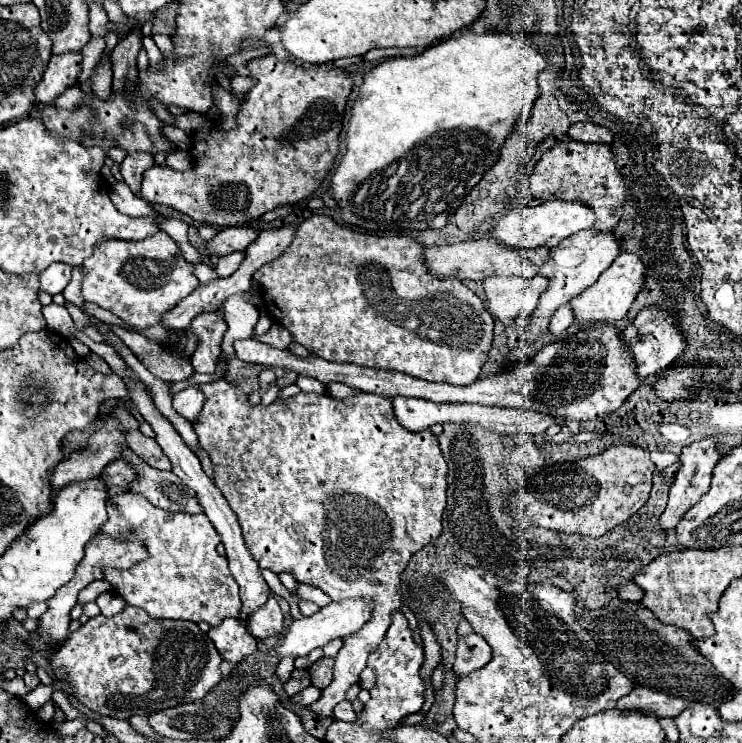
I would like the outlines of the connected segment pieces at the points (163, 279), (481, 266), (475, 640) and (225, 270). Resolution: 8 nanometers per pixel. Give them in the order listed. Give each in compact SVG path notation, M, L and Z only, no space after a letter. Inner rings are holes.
M158 231L142 241L104 241L94 249L94 255L88 257L82 267L84 301L92 301L102 309L112 311L136 333L158 345L170 337L170 329L166 325L162 327L162 315L168 313L168 309L174 309L180 299L188 297L188 293L200 285L194 275L194 265L182 257L178 243L164 231Z
M478 239L466 243L454 243L448 247L426 247L424 261L432 275L436 277L456 277L456 279L474 279L482 281L484 277L492 275L514 275L532 279L540 273L540 265L548 259L550 247L540 249L504 249L498 241L492 239Z
M470 633L462 639L458 639L454 673L464 677L464 675L484 667L490 659L492 659L492 649L486 645L486 641L480 635Z
M230 253L230 255L224 255L218 259L218 265L216 265L216 273L220 277L230 277L244 261L244 253Z

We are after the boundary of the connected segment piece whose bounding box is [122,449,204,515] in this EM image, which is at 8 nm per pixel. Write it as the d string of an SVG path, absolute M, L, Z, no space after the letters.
M124 449L122 457L128 459L138 471L136 481L132 483L132 491L144 495L152 505L158 505L166 511L182 511L190 515L204 511L196 501L196 493L192 493L192 489L184 489L184 483L172 471L152 469L130 449Z

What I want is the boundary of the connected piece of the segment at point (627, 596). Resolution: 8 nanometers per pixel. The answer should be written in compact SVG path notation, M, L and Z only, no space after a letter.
M630 582L630 584L620 587L618 590L618 597L623 601L639 603L643 597L643 591L638 585Z

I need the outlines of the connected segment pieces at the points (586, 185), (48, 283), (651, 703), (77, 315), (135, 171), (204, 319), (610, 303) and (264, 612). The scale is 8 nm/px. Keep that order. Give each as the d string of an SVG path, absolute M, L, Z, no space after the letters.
M560 141L548 151L530 177L530 189L534 197L542 201L566 199L566 201L584 201L592 209L596 209L594 229L610 231L616 227L624 213L626 205L626 185L620 169L616 167L614 153L610 145L602 143L582 143L582 141Z
M52 263L46 271L40 273L40 289L56 295L62 293L64 287L70 283L72 277L72 267L70 265L60 265L60 263Z
M634 687L634 691L618 701L620 711L640 709L644 713L652 713L656 717L678 717L688 707L686 699L676 695L668 695L664 691L656 691L650 687Z
M66 301L66 309L68 309L68 313L70 313L70 317L74 319L74 323L76 323L76 329L80 331L82 327L86 327L86 325L90 325L90 321L88 321L88 317L86 317L86 313L80 309L80 307L76 307L76 305L72 305L72 303L68 303Z
M134 153L134 155L126 155L126 159L120 163L120 173L126 181L126 185L130 187L130 191L134 195L140 193L140 181L142 181L142 173L154 165L152 155L148 153Z
M202 313L192 321L190 329L200 339L198 357L192 357L192 367L198 373L212 375L216 371L220 343L222 343L222 337L224 337L228 325L220 313Z
M620 253L616 257L616 261L600 275L596 285L590 285L588 289L584 289L584 293L574 297L570 301L570 305L574 309L574 317L582 325L600 323L600 321L614 323L614 321L626 317L626 313L628 313L630 305L634 303L636 295L640 293L640 289L644 289L644 263L634 253Z
M274 597L266 601L264 607L252 613L252 617L246 623L248 631L256 639L268 639L268 637L278 637L284 633L284 615L276 603Z

